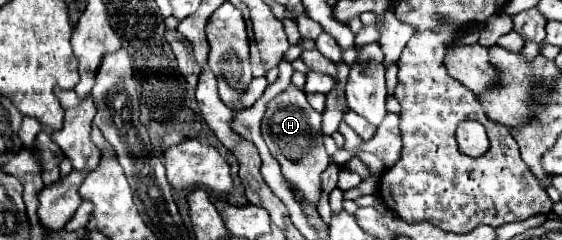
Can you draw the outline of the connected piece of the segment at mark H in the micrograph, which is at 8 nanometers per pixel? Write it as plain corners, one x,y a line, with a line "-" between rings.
288,86
280,92
270,106
266,106
266,114
262,118
262,136
272,152
272,156
282,166
282,176
302,194
306,202
318,204
320,198
320,174
326,170
330,156
322,144
322,130
320,130
320,114
308,104
304,90
296,86

